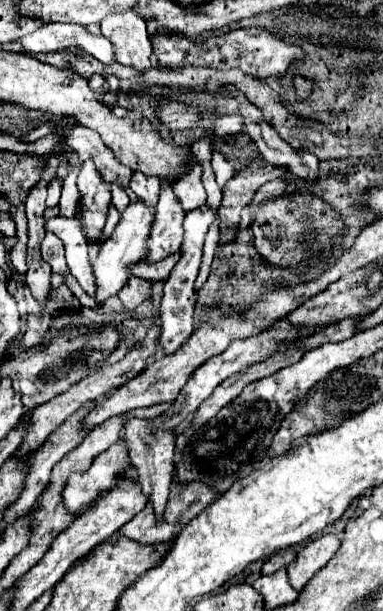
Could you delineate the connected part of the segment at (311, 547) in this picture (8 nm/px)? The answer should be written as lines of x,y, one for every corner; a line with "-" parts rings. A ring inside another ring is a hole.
331,533
309,541
297,553
297,559
287,567
291,585
297,591
301,591
307,585
307,581
335,557
339,545
341,545
341,541
335,535
331,535

